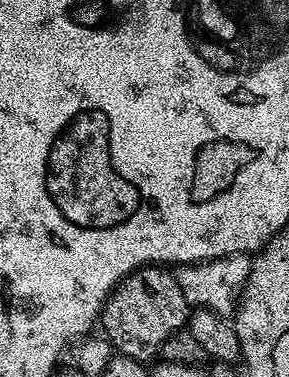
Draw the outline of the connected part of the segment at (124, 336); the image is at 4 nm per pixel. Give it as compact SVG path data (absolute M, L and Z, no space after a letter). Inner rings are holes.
M149 265L139 267L116 286L104 302L98 323L101 328L104 326L103 334L107 342L115 350L117 347L120 350L117 352L123 358L149 361L148 359L157 358L155 355L159 353L160 346L175 331L185 330L189 318L190 304L186 301L175 274L167 266Z

